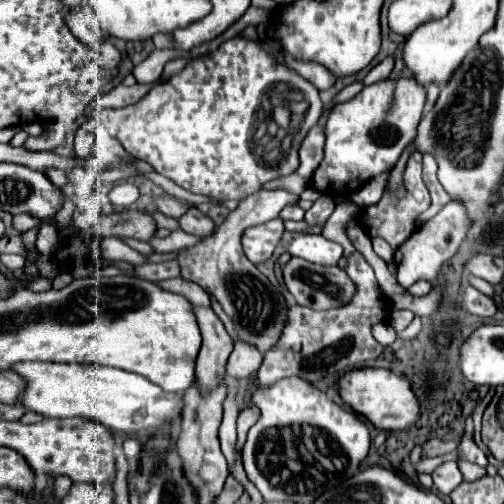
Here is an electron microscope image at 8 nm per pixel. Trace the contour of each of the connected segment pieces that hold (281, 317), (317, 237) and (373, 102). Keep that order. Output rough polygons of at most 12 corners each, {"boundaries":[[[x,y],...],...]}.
{"boundaries":[[[262,190],[176,260],[234,340],[266,352],[286,322],[242,232],[298,200]],[[298,234],[290,254],[322,266],[336,266],[342,246],[322,234]],[[382,80],[336,104],[314,188],[350,198],[414,140],[426,88]]]}

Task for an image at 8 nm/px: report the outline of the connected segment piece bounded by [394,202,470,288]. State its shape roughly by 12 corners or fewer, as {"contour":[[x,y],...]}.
{"contour":[[446,204],[394,252],[400,286],[434,282],[470,230]]}

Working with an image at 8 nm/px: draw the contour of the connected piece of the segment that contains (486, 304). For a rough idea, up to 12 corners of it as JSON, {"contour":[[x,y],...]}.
{"contour":[[464,286],[462,308],[492,318],[498,306],[472,286]]}

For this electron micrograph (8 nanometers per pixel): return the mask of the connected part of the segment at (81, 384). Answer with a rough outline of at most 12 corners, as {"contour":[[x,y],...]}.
{"contour":[[18,362],[18,400],[114,432],[180,420],[182,398],[96,364]]}

